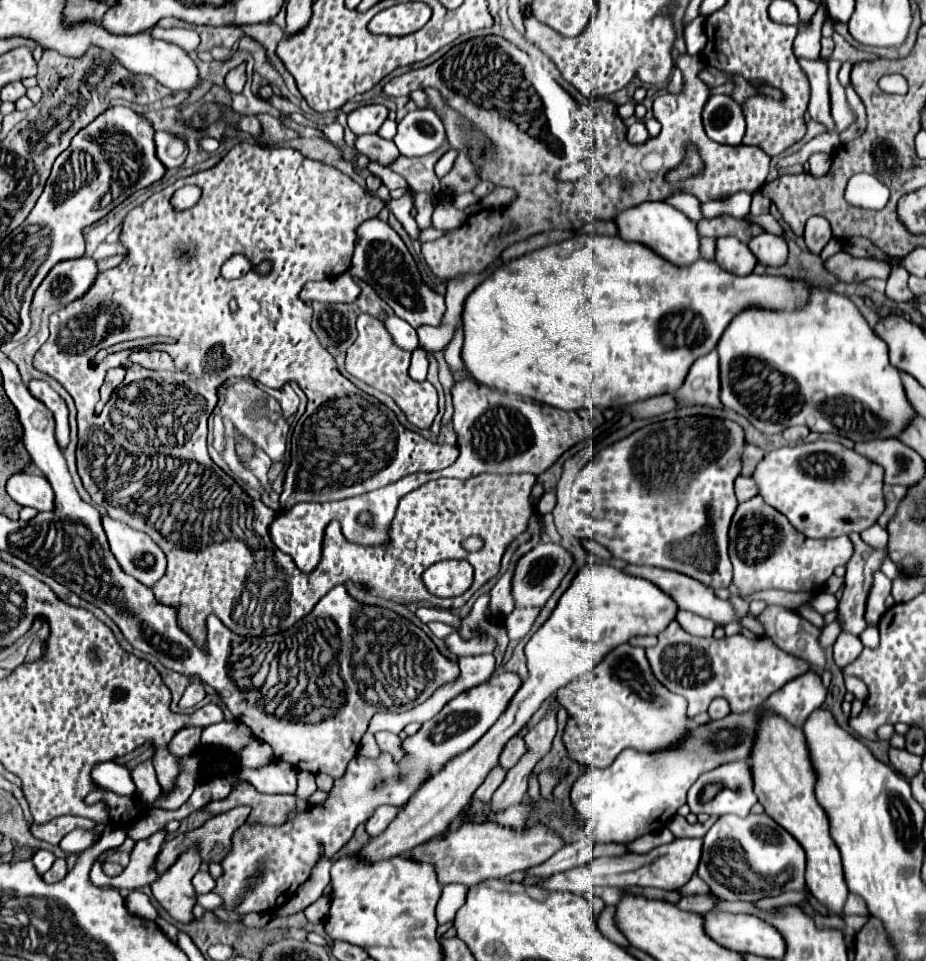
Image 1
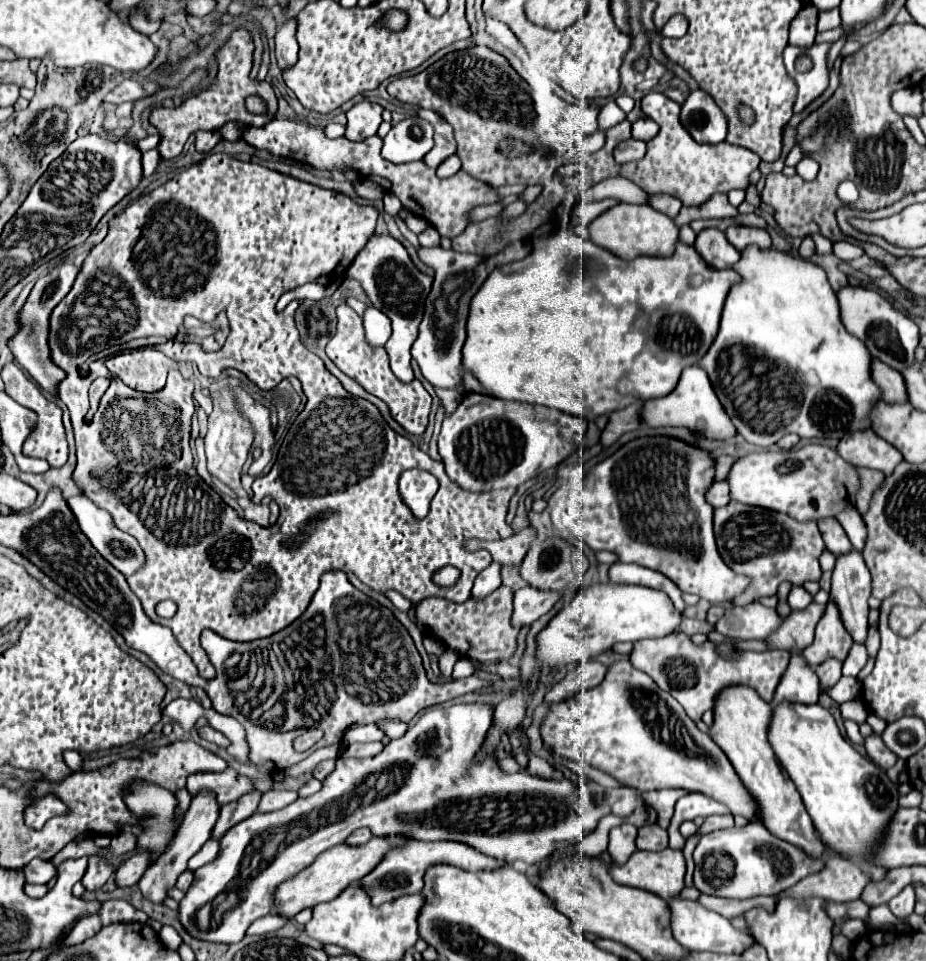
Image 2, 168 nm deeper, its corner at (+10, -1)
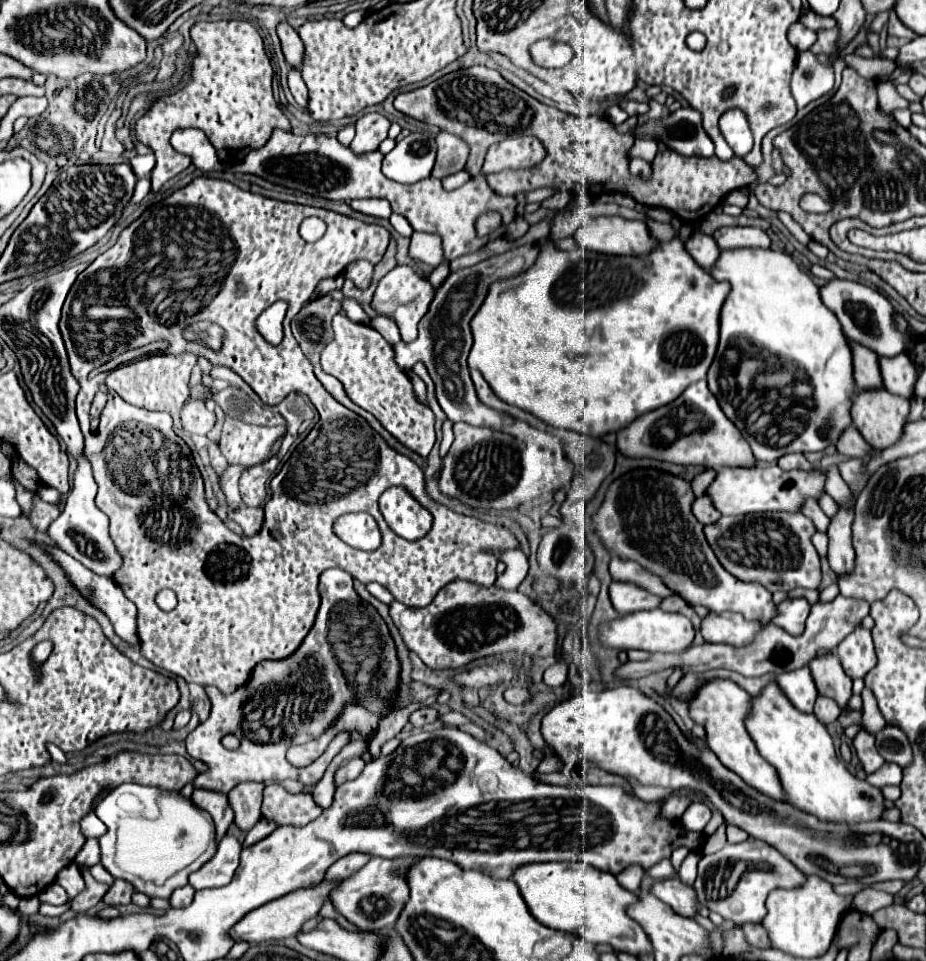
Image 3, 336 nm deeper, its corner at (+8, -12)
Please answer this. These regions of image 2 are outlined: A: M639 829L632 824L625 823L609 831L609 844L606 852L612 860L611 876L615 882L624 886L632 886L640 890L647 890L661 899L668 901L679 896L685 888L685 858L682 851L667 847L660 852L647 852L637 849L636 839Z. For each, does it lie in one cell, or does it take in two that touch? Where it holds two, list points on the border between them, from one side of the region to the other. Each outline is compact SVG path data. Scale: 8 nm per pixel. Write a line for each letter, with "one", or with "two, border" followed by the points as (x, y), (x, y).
A: two, border (638, 851), (621, 865), (612, 865)

